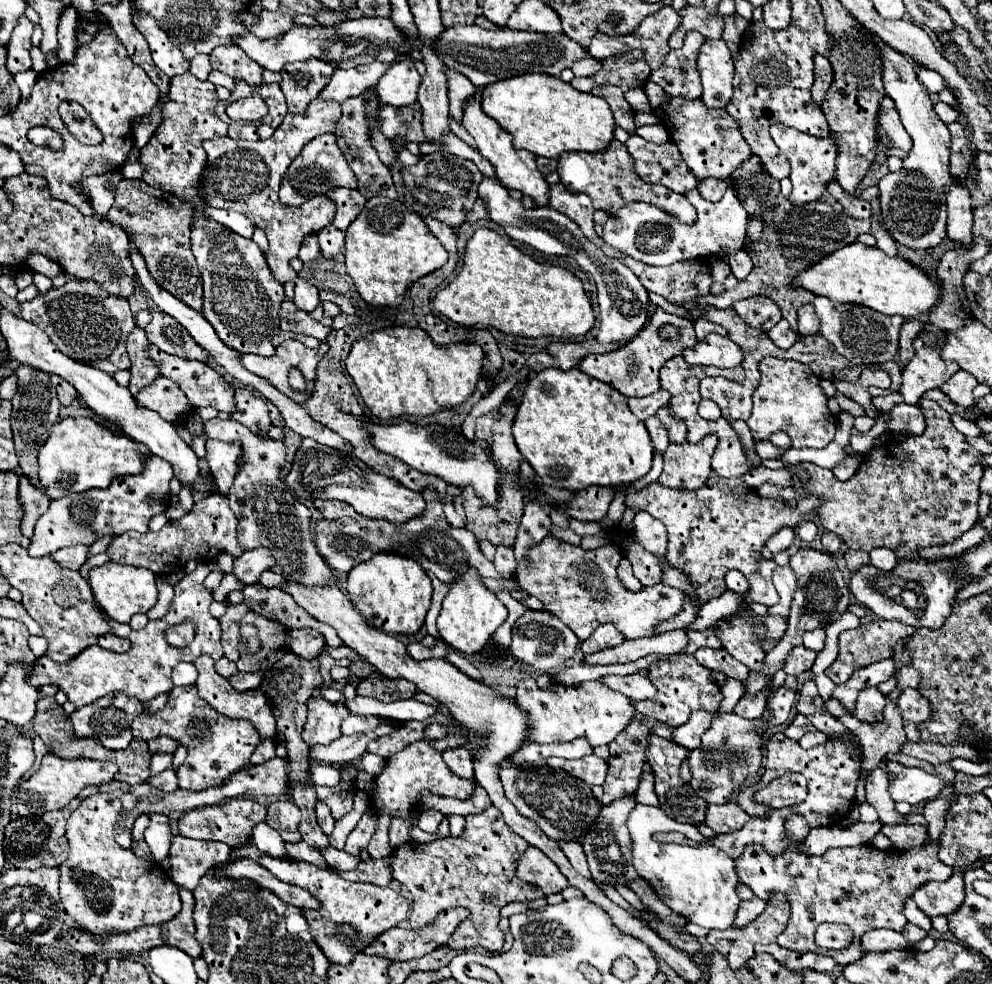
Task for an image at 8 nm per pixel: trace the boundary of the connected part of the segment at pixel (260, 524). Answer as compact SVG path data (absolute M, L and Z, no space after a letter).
M211 418L203 424L203 428L211 439L239 440L245 448L245 466L235 476L235 482L227 494L229 506L235 518L239 520L237 532L241 546L245 550L253 550L259 546L269 548L271 554L277 558L277 566L283 570L283 574L291 576L293 580L299 580L301 584L307 586L337 584L337 578L331 574L329 566L319 556L317 546L313 542L311 510L291 496L287 484L281 478L281 470L285 466L285 454L287 454L285 444L275 440L263 440L243 424L237 424L235 420L229 418L227 420Z

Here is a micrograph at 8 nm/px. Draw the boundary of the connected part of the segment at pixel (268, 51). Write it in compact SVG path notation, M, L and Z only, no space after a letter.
M361 16L357 20L347 20L343 24L321 28L321 26L293 26L285 36L277 36L277 40L261 40L251 32L233 38L233 44L245 50L249 58L271 72L281 72L287 62L305 62L309 58L325 60L333 64L333 68L355 68L361 64L371 64L373 60L395 62L399 56L411 54L411 48L421 50L419 34L409 44L407 36L391 22L391 18L367 18Z

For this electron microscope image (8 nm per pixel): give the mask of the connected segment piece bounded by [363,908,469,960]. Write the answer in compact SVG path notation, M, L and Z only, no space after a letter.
M449 908L441 912L431 926L423 930L405 930L405 928L393 927L389 932L381 934L369 948L365 948L365 954L381 956L387 960L413 960L421 958L435 948L447 944L449 936L457 928L461 920L469 916L467 908Z

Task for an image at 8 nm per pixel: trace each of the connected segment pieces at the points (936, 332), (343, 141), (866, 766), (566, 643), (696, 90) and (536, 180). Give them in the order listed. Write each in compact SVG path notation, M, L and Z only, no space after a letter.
M925 324L923 332L915 338L915 356L903 368L903 384L899 388L905 404L917 404L923 392L941 388L941 384L959 370L957 362L941 360L937 346L943 346L943 342L945 332L933 324Z
M355 96L351 100L345 100L341 104L341 118L337 120L337 128L335 128L335 136L337 136L337 144L345 156L345 160L349 162L351 170L355 172L357 180L359 180L359 186L357 190L365 196L365 198L372 198L374 196L386 196L392 200L398 198L396 187L391 178L391 172L389 168L379 160L377 152L373 150L371 146L371 140L369 140L369 120L365 116L365 96Z
M885 700L885 710L883 710L883 722L877 724L865 724L857 718L851 718L851 714L839 716L853 736L853 740L861 746L863 761L861 764L861 774L856 787L856 801L862 803L866 800L865 777L871 770L878 767L883 756L887 752L899 752L901 746L905 744L905 730L903 730L903 720L901 714L897 712L895 700Z
M527 610L513 626L513 642L511 642L511 656L513 660L517 660L519 666L527 666L527 668L535 668L539 672L547 672L551 668L559 668L563 666L563 662L571 660L573 654L577 652L579 646L579 638L575 636L575 632L571 628L567 628L557 616L541 610Z
M687 32L683 48L669 50L665 64L651 72L649 80L659 84L669 96L701 98L701 80L697 72L697 54L705 38L699 32Z
M477 90L477 96L473 96L473 100L469 104L465 104L463 126L475 138L479 154L493 164L493 168L497 172L497 178L501 180L501 184L505 184L505 188L519 190L521 194L533 198L535 206L547 206L549 204L549 184L545 182L545 178L537 170L535 156L531 152L527 152L527 150L515 150L511 134L503 132L501 126L493 118L485 116L485 112L481 108L481 90Z

